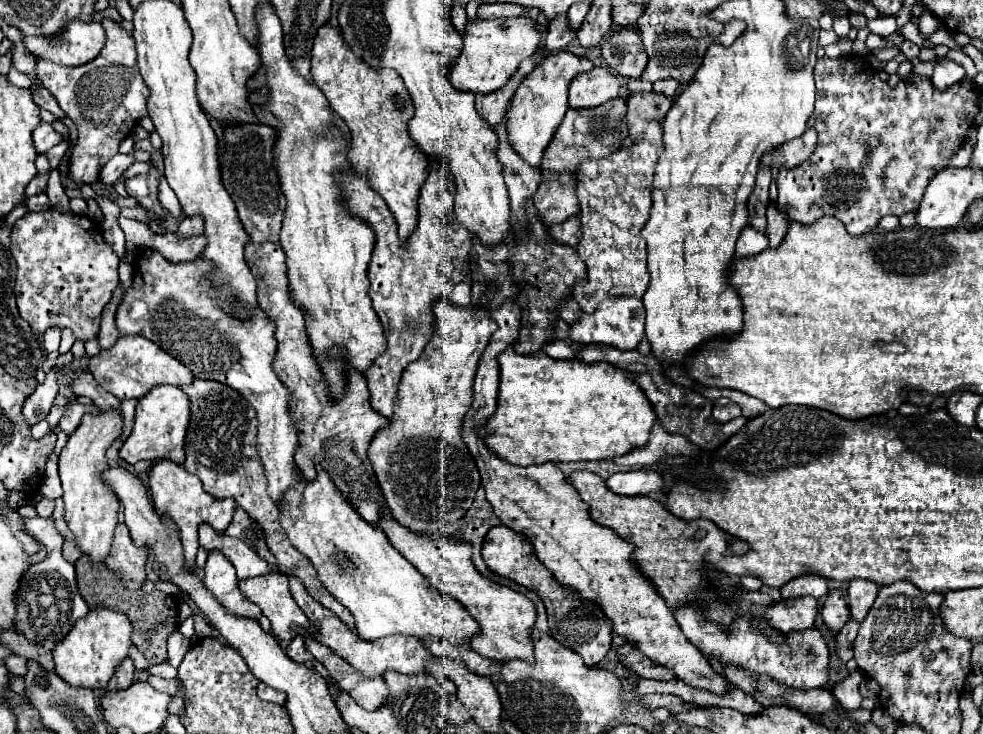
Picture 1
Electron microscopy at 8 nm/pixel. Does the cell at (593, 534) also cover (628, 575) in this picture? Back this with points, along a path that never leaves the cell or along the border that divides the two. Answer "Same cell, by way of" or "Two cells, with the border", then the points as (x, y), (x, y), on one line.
Same cell, by way of (613, 553)

